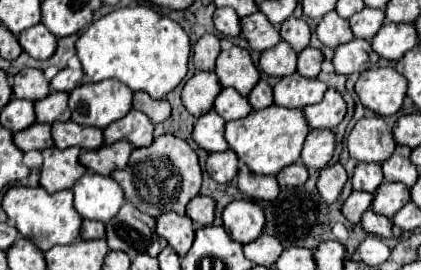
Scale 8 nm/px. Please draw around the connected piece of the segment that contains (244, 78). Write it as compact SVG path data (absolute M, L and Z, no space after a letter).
M233 46L219 54L215 64L215 74L219 76L219 82L223 88L231 86L241 96L249 96L251 88L259 80L259 72L251 62L249 52L241 50L239 46Z

